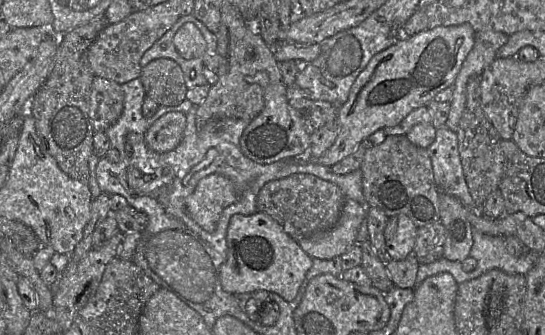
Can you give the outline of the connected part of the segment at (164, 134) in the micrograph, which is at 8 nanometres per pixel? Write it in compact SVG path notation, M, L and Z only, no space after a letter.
M180 111L163 114L145 131L146 145L158 153L172 151L182 140L185 119L186 114Z

